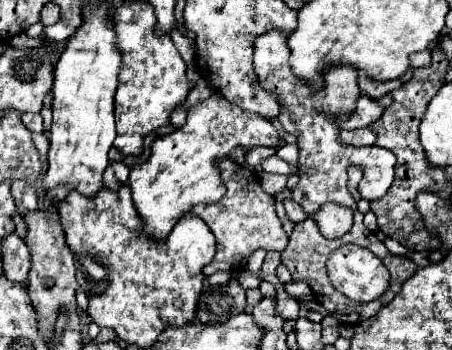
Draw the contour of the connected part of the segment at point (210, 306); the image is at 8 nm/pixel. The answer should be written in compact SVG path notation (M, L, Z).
M237 280L223 286L205 286L197 306L199 322L225 322L245 308L245 290Z

